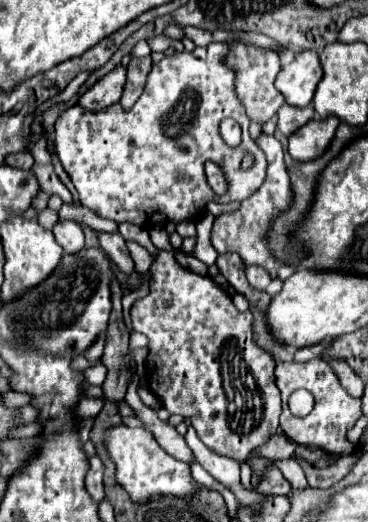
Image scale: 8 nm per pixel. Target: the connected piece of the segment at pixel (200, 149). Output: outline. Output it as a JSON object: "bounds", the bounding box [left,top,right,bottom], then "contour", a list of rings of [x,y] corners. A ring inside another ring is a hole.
{"bounds":[54,42,266,230],"contour":[[[216,42],[204,48],[194,48],[192,52],[184,50],[172,56],[164,56],[158,64],[152,66],[146,88],[130,110],[124,110],[120,102],[98,112],[90,112],[74,104],[60,114],[56,122],[54,148],[64,170],[68,172],[70,180],[78,190],[82,206],[118,224],[132,222],[148,230],[152,228],[152,224],[160,224],[164,220],[174,220],[176,224],[186,218],[198,220],[204,216],[206,206],[210,202],[244,200],[260,188],[260,184],[266,178],[266,156],[248,134],[250,120],[234,90],[234,70],[226,66],[228,52],[230,52],[228,44]],[[224,118],[236,120],[242,128],[242,142],[238,148],[230,148],[220,138],[220,122]],[[246,152],[254,154],[254,166],[250,170],[240,168],[240,162]],[[206,160],[212,160],[218,166],[222,166],[222,172],[228,182],[228,192],[222,198],[214,196],[214,192],[206,184],[204,176]]]}

